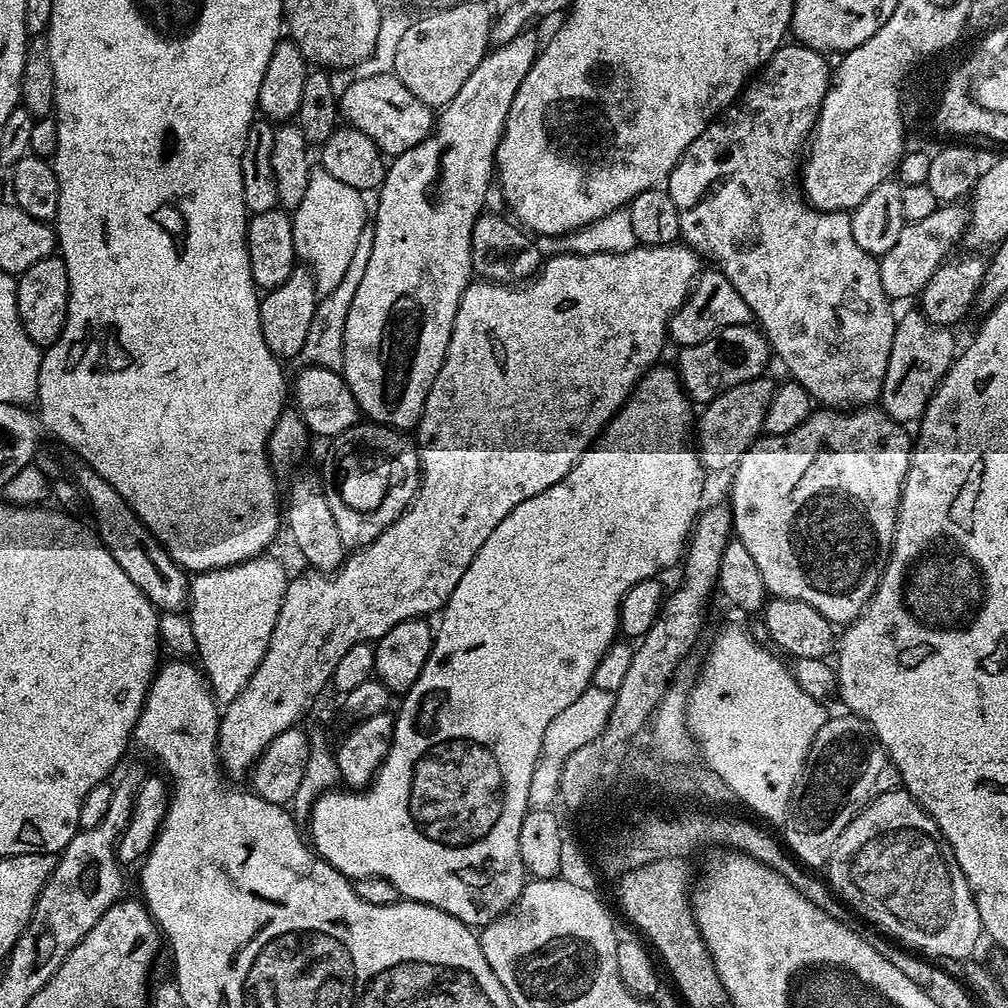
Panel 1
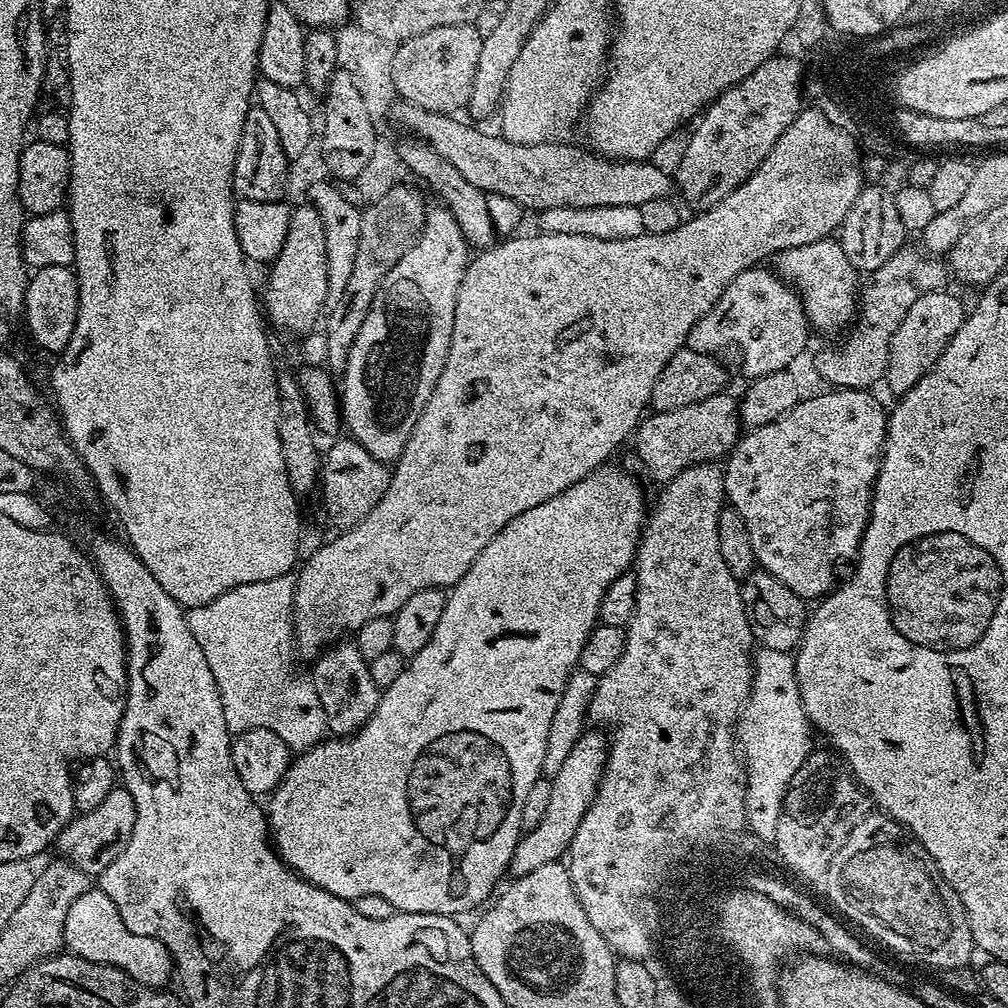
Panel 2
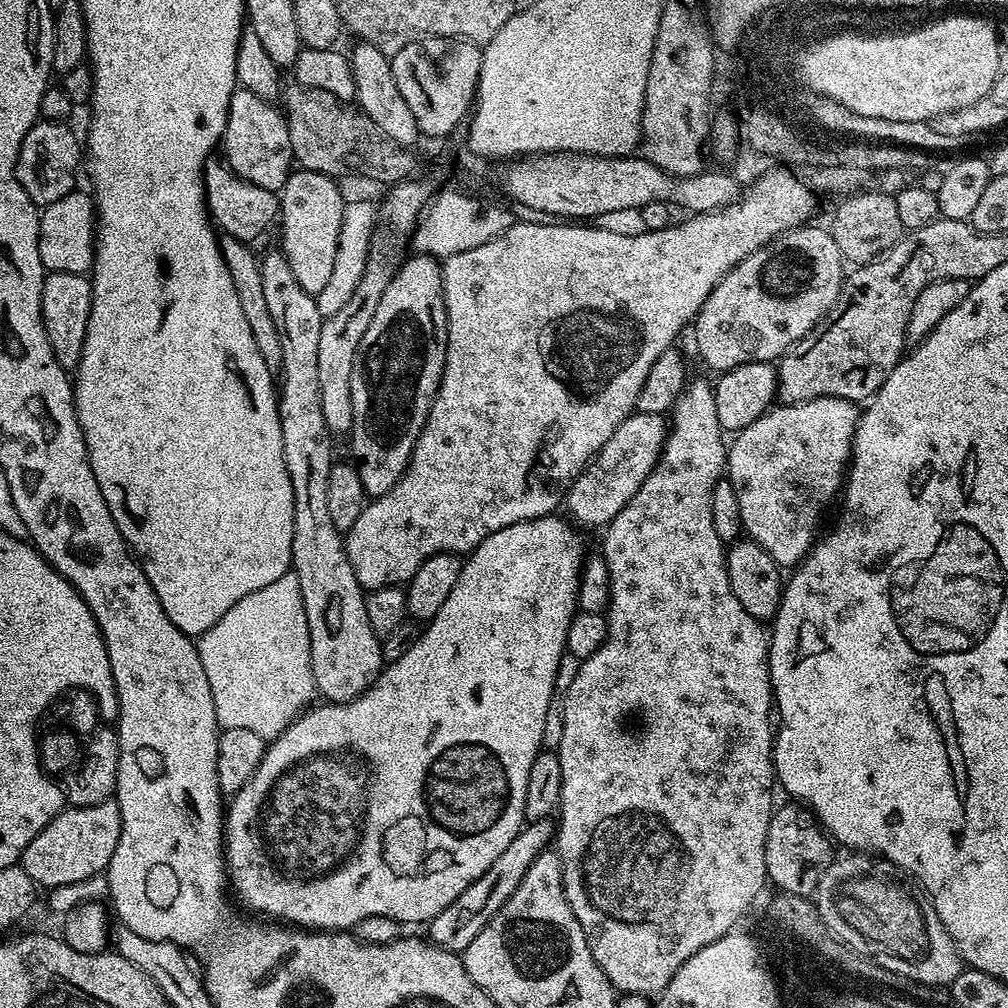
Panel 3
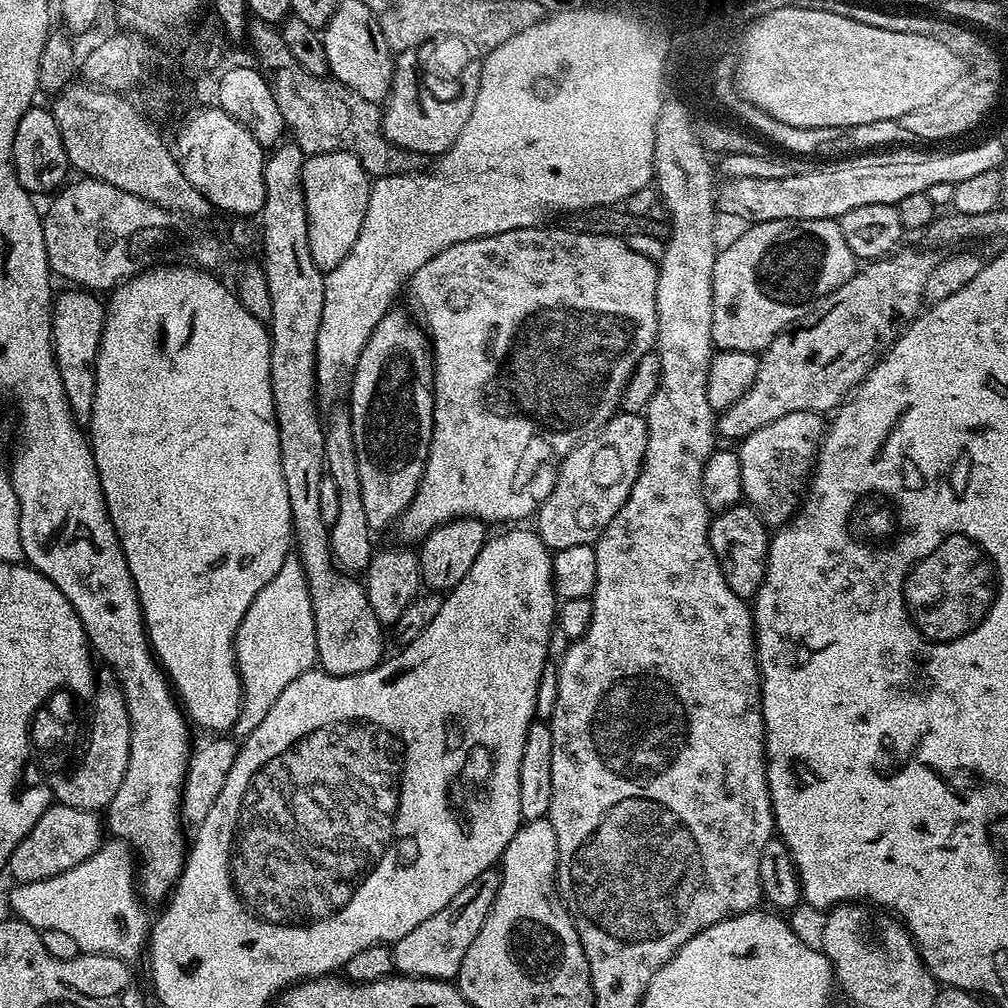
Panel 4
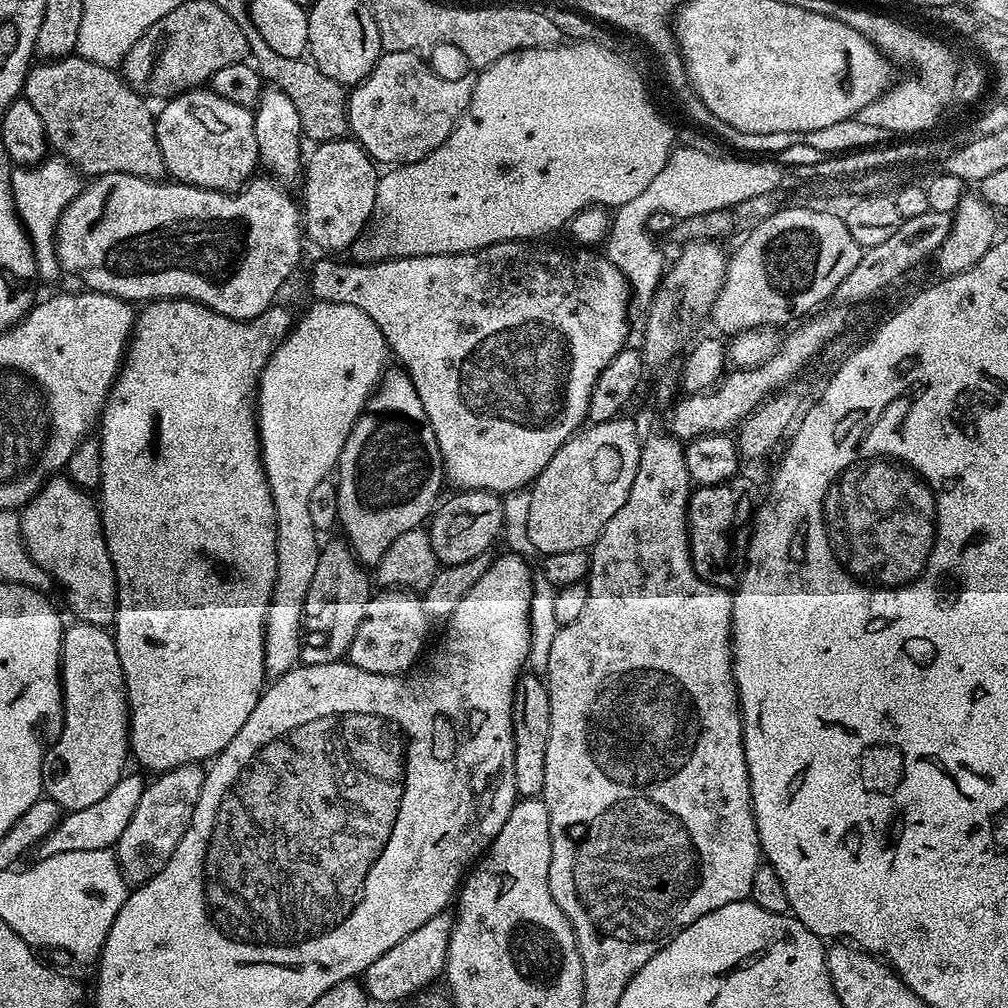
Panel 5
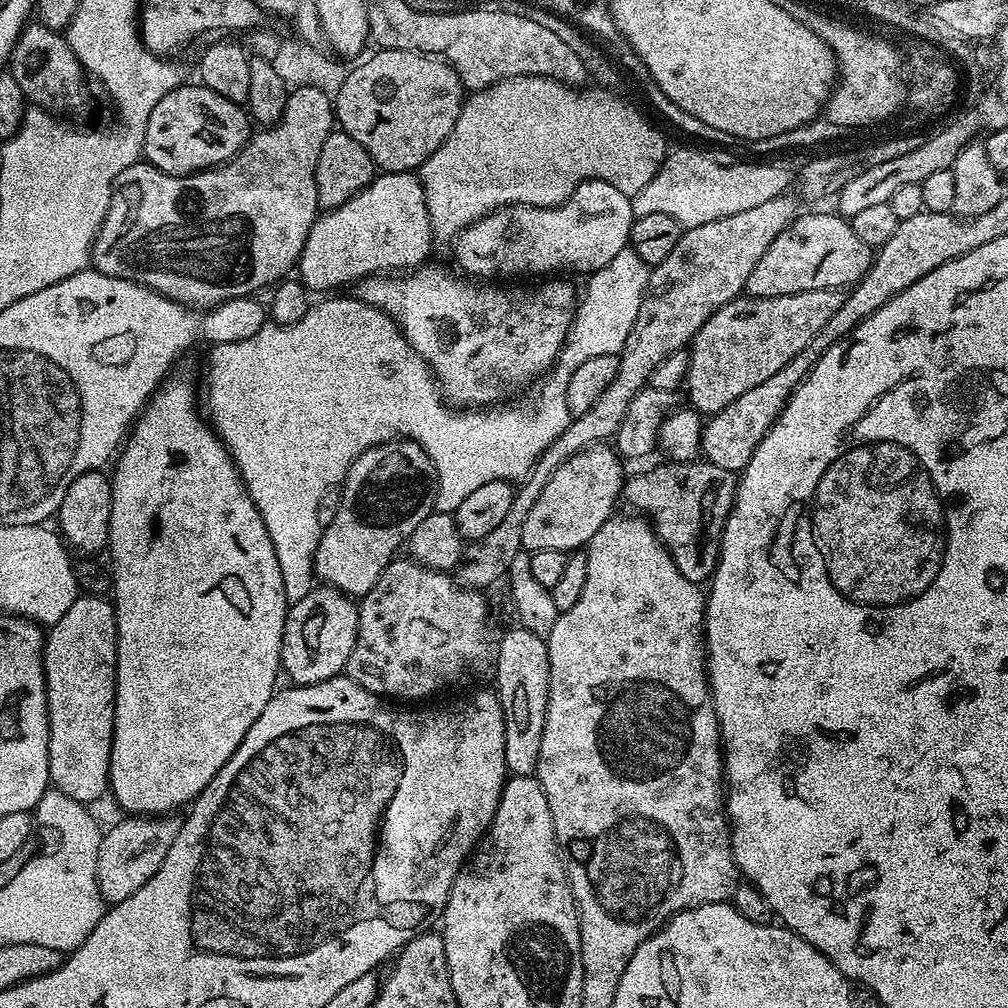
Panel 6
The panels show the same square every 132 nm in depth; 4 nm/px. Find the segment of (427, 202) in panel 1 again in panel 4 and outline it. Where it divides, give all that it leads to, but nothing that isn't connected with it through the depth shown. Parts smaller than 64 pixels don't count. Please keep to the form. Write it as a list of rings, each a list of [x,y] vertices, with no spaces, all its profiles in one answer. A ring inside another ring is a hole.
[[[390,310],[380,319],[378,326],[374,326],[374,330],[370,334],[366,346],[360,352],[358,362],[350,376],[350,381],[352,380],[350,411],[352,413],[354,450],[358,460],[358,482],[362,484],[362,503],[366,505],[366,518],[373,530],[380,530],[380,528],[386,527],[387,524],[388,527],[395,525],[398,517],[410,506],[410,502],[424,477],[424,467],[426,466],[426,458],[432,441],[432,415],[434,414],[434,402],[432,401],[432,346],[423,327],[417,326],[415,328],[402,313],[396,311]]]

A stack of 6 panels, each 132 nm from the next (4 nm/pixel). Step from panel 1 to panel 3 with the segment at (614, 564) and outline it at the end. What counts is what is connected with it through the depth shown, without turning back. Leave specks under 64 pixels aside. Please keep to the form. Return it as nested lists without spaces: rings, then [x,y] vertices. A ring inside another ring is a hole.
[[[553,514],[537,520],[518,522],[514,526],[506,526],[502,530],[498,530],[498,534],[490,534],[490,538],[482,541],[461,563],[458,582],[454,582],[454,590],[450,590],[450,598],[446,598],[442,610],[438,610],[438,614],[434,614],[434,618],[427,621],[426,627],[420,633],[420,640],[414,642],[410,651],[402,654],[402,658],[391,661],[381,672],[380,677],[358,698],[354,698],[345,704],[320,702],[320,705],[317,703],[315,706],[305,708],[300,713],[300,717],[278,739],[271,741],[265,747],[262,762],[258,762],[258,770],[254,770],[254,774],[248,779],[246,786],[242,786],[242,790],[238,790],[236,795],[227,801],[224,818],[224,859],[230,888],[235,899],[237,901],[240,899],[252,911],[249,913],[259,914],[272,922],[299,926],[305,930],[352,930],[355,929],[358,922],[362,922],[362,918],[374,918],[375,916],[394,918],[402,926],[408,926],[408,924],[424,926],[435,916],[442,914],[442,910],[446,910],[446,906],[450,906],[450,902],[454,902],[458,898],[458,894],[462,894],[462,890],[466,890],[466,886],[478,882],[478,878],[482,878],[482,874],[486,874],[486,870],[490,870],[490,866],[494,866],[494,861],[505,852],[506,846],[510,846],[510,842],[514,842],[514,838],[526,823],[524,818],[526,778],[530,778],[530,766],[534,766],[534,758],[542,751],[544,731],[546,730],[546,714],[557,695],[558,662],[562,662],[562,658],[566,655],[566,630],[570,630],[572,617],[578,611],[576,595],[580,589],[580,573],[586,563],[586,551],[584,552],[584,544],[580,541],[579,534],[575,532],[577,529],[567,519],[564,519],[565,521],[559,520],[558,517],[559,515]]]

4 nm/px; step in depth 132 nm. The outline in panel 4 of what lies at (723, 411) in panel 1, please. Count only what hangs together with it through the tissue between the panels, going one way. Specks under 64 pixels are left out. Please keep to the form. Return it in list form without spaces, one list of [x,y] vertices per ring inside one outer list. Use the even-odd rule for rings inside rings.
[[[617,411],[612,419],[601,426],[599,432],[587,437],[578,447],[570,450],[570,454],[566,454],[564,461],[555,469],[554,490],[550,490],[546,502],[540,504],[540,511],[534,517],[534,531],[549,550],[579,544],[595,545],[614,514],[618,514],[618,510],[622,510],[626,502],[640,473],[647,441],[648,427],[643,415],[638,412]]]

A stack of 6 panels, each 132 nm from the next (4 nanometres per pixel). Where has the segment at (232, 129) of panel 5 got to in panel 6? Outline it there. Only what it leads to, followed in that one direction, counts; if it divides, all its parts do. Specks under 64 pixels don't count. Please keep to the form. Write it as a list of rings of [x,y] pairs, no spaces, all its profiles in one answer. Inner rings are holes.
[[[185,82],[154,106],[146,122],[142,156],[147,163],[171,176],[190,176],[205,168],[218,168],[248,143],[248,124],[250,117],[241,105],[199,83]]]

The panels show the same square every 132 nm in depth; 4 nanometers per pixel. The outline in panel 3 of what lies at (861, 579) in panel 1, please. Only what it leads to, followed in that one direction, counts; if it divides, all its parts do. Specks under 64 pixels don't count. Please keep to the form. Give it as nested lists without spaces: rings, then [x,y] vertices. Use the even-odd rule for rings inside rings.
[[[827,396],[826,398],[807,400],[801,404],[773,406],[765,412],[762,418],[758,418],[758,422],[750,422],[750,426],[746,426],[742,431],[735,433],[733,440],[736,441],[733,444],[731,441],[730,447],[726,452],[726,479],[734,486],[734,494],[738,494],[738,507],[742,510],[744,532],[754,542],[758,542],[758,546],[762,546],[762,550],[766,550],[766,554],[770,554],[772,561],[780,565],[781,569],[788,570],[793,566],[799,565],[817,543],[816,527],[820,524],[820,515],[823,514],[824,507],[835,496],[837,499],[841,495],[848,466],[852,459],[852,439],[856,436],[856,423],[860,421],[860,414],[861,409],[853,401],[846,398],[830,398]]]

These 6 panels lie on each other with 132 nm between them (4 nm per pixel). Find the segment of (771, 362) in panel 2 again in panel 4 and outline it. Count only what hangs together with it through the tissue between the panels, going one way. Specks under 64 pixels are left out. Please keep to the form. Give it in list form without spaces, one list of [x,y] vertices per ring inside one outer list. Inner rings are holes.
[[[775,220],[761,224],[748,224],[745,232],[737,240],[732,240],[728,245],[721,247],[716,253],[714,262],[714,326],[712,327],[712,342],[719,351],[742,350],[743,352],[764,351],[774,342],[774,338],[786,328],[791,328],[797,320],[808,313],[809,308],[815,308],[824,297],[829,296],[838,286],[842,286],[858,270],[858,258],[846,246],[846,238],[842,238],[842,230],[835,220]]]

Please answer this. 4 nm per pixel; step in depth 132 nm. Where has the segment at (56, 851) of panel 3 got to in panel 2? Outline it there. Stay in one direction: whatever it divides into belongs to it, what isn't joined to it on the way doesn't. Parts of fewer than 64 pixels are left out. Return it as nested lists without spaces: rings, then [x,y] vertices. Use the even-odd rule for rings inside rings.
[[[117,786],[106,794],[106,799],[94,810],[81,812],[75,818],[68,821],[68,825],[61,830],[60,836],[54,845],[55,851],[69,864],[73,864],[78,870],[82,870],[90,878],[98,878],[126,850],[130,838],[134,834],[134,820],[136,807],[134,798],[123,786]]]

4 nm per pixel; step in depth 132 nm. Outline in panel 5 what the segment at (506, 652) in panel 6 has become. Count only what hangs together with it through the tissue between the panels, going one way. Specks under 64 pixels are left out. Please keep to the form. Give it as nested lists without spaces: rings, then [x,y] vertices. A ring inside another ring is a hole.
[[[522,674],[516,683],[512,707],[514,734],[514,786],[520,798],[536,798],[546,782],[546,742],[550,742],[550,694],[539,675]]]

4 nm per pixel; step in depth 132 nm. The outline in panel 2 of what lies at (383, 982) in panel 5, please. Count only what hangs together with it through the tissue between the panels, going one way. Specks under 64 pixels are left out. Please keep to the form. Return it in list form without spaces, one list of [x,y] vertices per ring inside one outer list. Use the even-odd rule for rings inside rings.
[[[585,730],[578,742],[574,742],[574,750],[570,750],[566,762],[562,762],[558,774],[550,778],[550,802],[546,806],[546,814],[542,814],[542,822],[525,831],[516,843],[510,869],[513,877],[525,876],[530,874],[530,870],[538,870],[538,866],[565,859],[569,846],[574,842],[574,834],[578,834],[578,826],[582,826],[582,818],[586,818],[586,810],[590,810],[598,794],[600,779],[608,761],[609,743],[609,737],[600,730]]]

